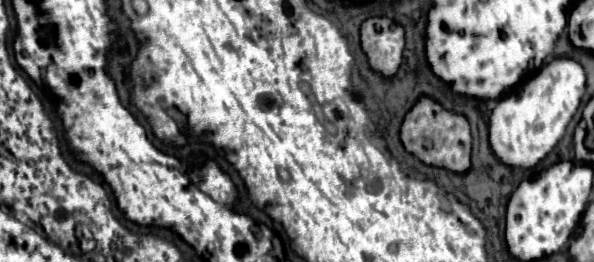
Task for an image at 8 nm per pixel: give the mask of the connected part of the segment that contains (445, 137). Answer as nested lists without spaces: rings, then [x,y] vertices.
[[[420,96],[416,104],[412,106],[412,110],[406,114],[400,128],[400,140],[404,148],[410,154],[418,156],[424,164],[448,168],[452,172],[466,172],[470,168],[472,134],[470,134],[470,124],[466,116],[446,110],[442,104],[438,104],[430,96]]]

